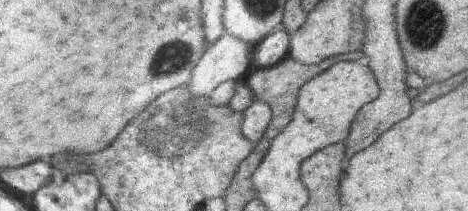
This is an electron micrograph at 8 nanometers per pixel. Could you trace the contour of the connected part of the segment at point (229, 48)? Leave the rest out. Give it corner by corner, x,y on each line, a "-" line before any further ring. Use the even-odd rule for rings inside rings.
224,30
196,63
189,84
186,85
189,92
209,96
219,84
236,81
239,76
244,76
254,46

